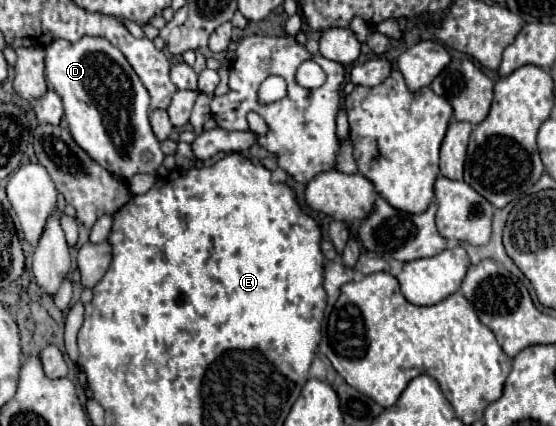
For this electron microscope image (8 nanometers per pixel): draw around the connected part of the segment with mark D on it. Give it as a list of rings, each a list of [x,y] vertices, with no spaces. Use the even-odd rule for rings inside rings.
[[[83,36],[75,44],[55,40],[47,46],[45,76],[63,100],[73,140],[91,160],[123,180],[131,180],[135,174],[157,176],[165,156],[149,126],[149,92],[115,46],[91,36]]]

